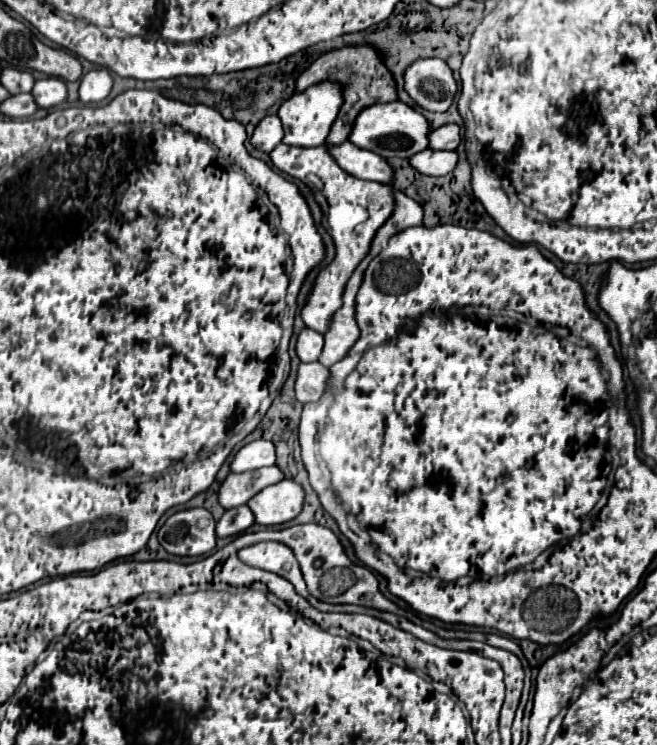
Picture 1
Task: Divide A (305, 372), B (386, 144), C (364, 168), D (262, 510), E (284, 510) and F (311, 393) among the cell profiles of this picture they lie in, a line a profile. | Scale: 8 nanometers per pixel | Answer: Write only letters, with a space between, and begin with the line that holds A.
A F
B
C
D E

